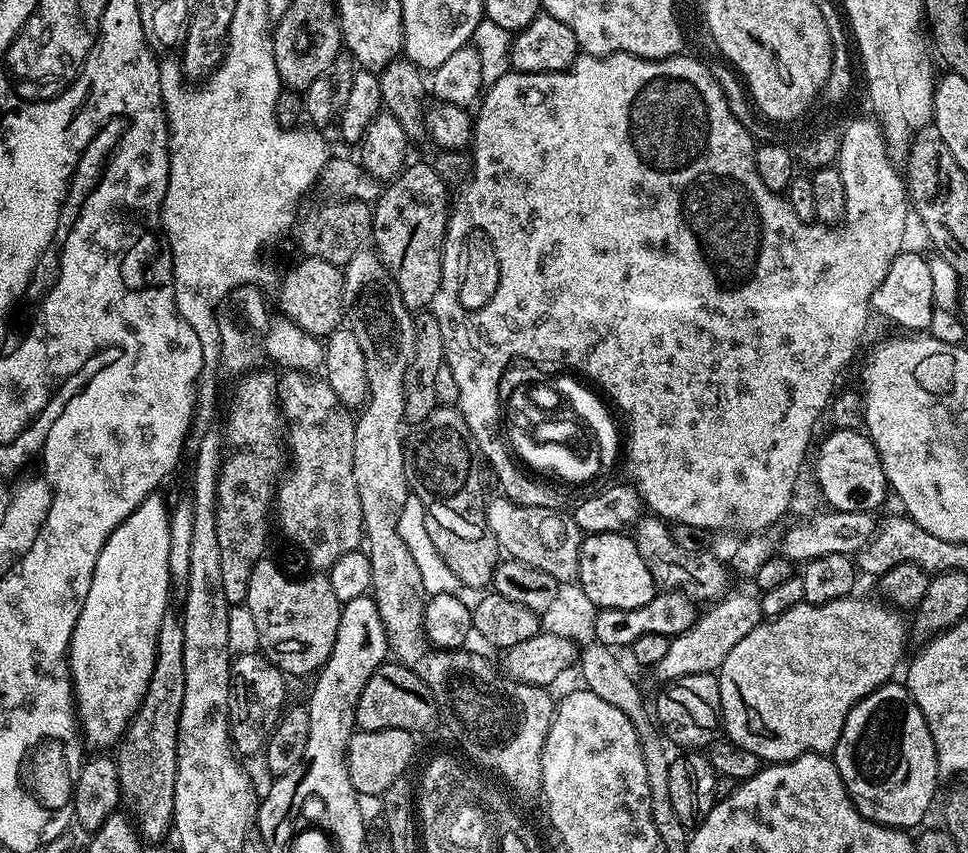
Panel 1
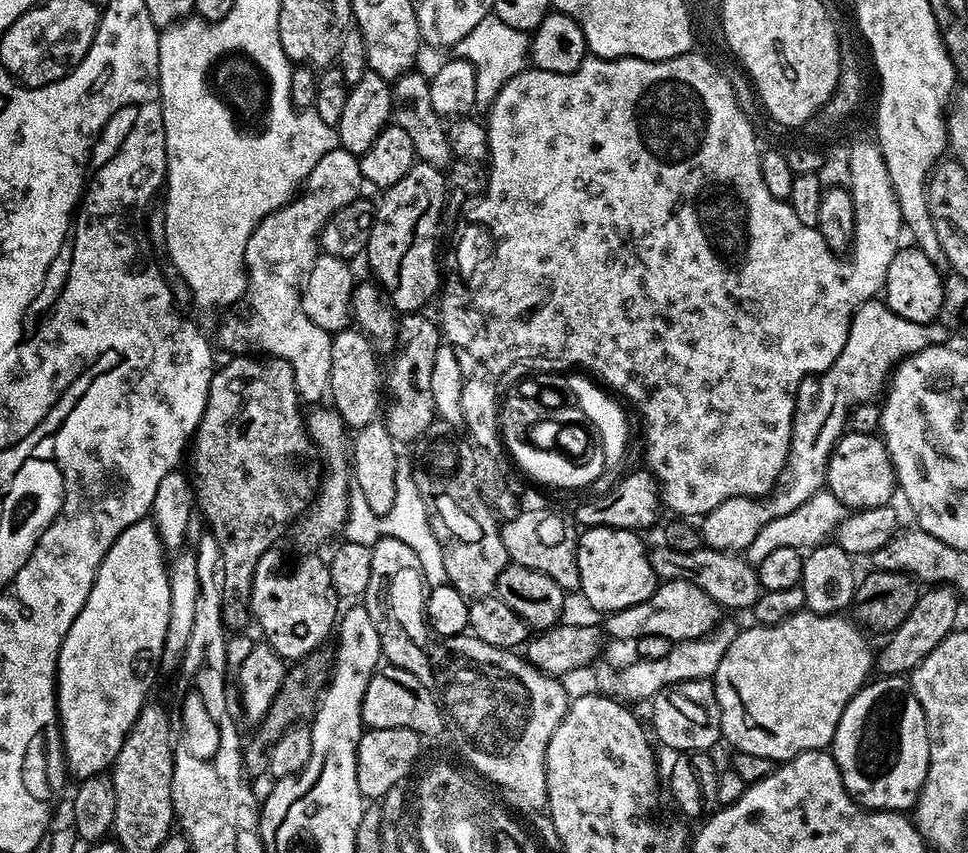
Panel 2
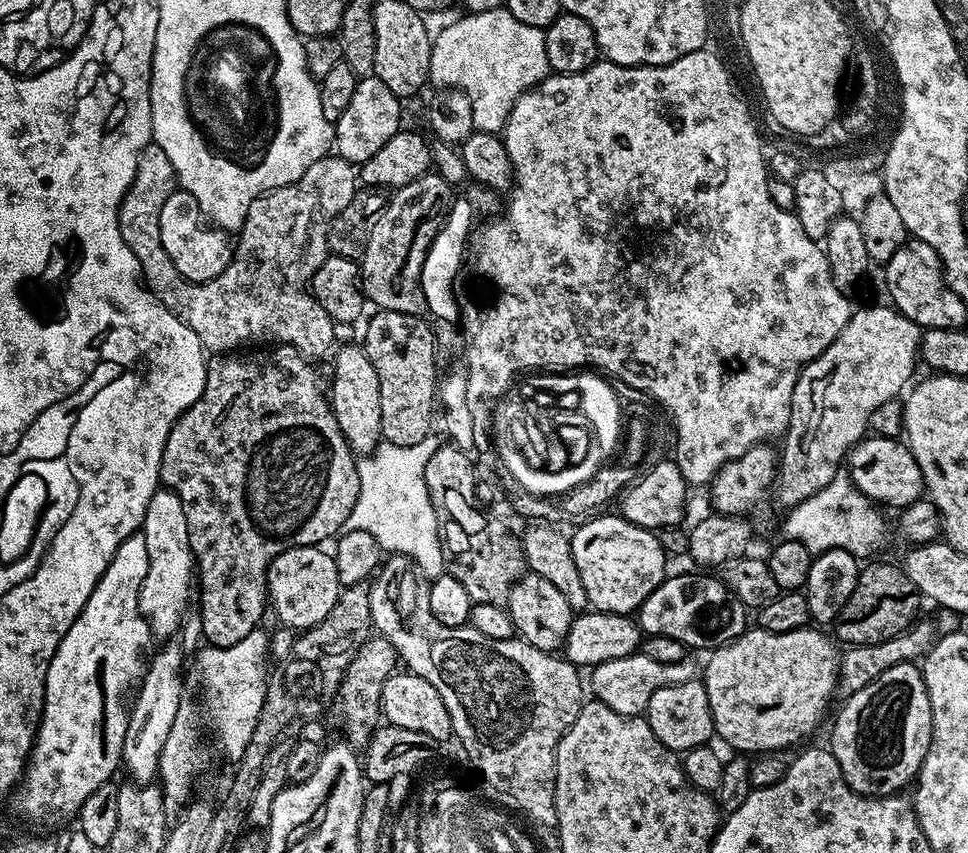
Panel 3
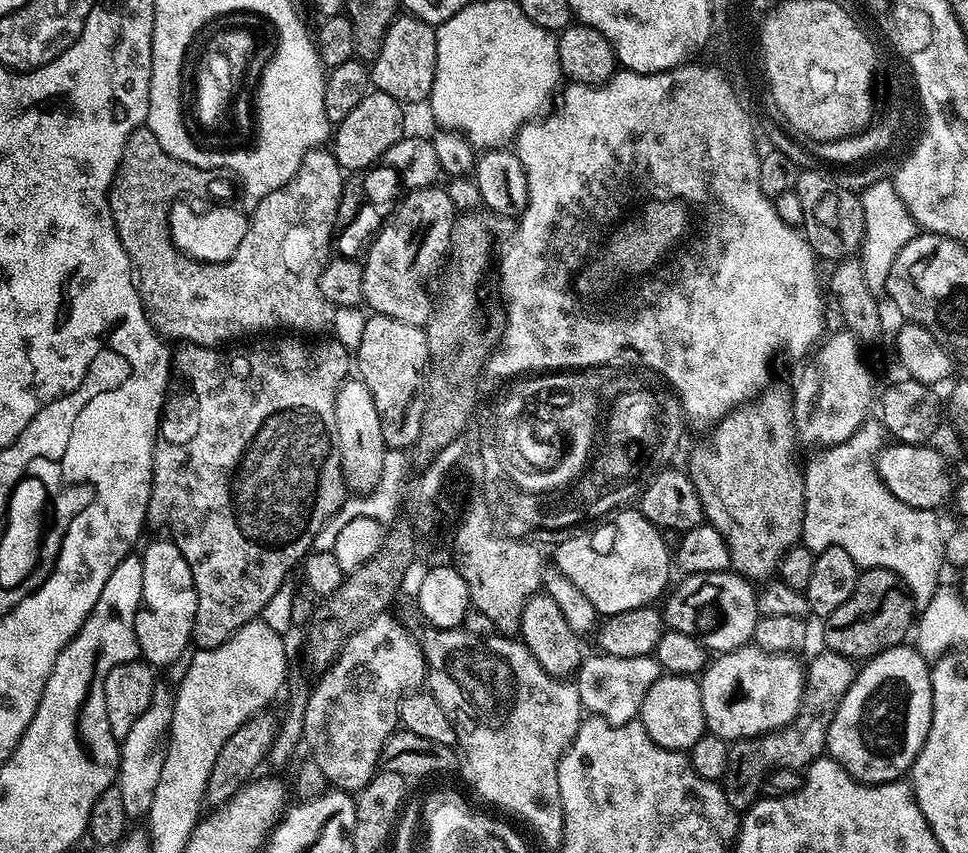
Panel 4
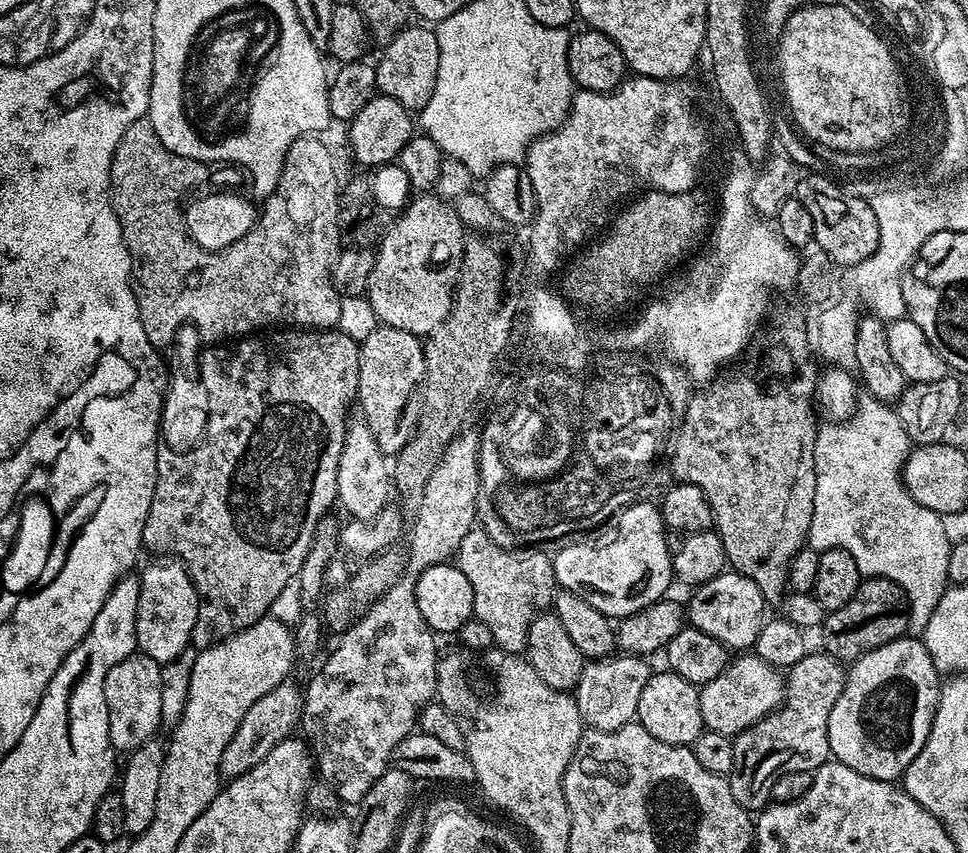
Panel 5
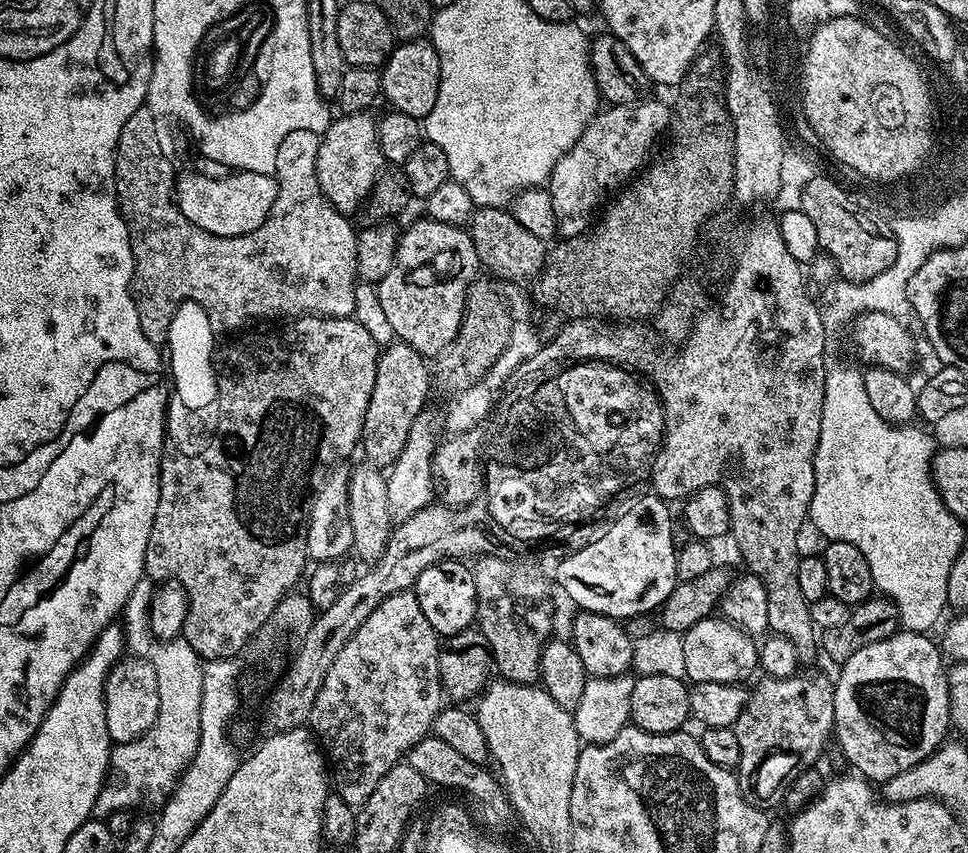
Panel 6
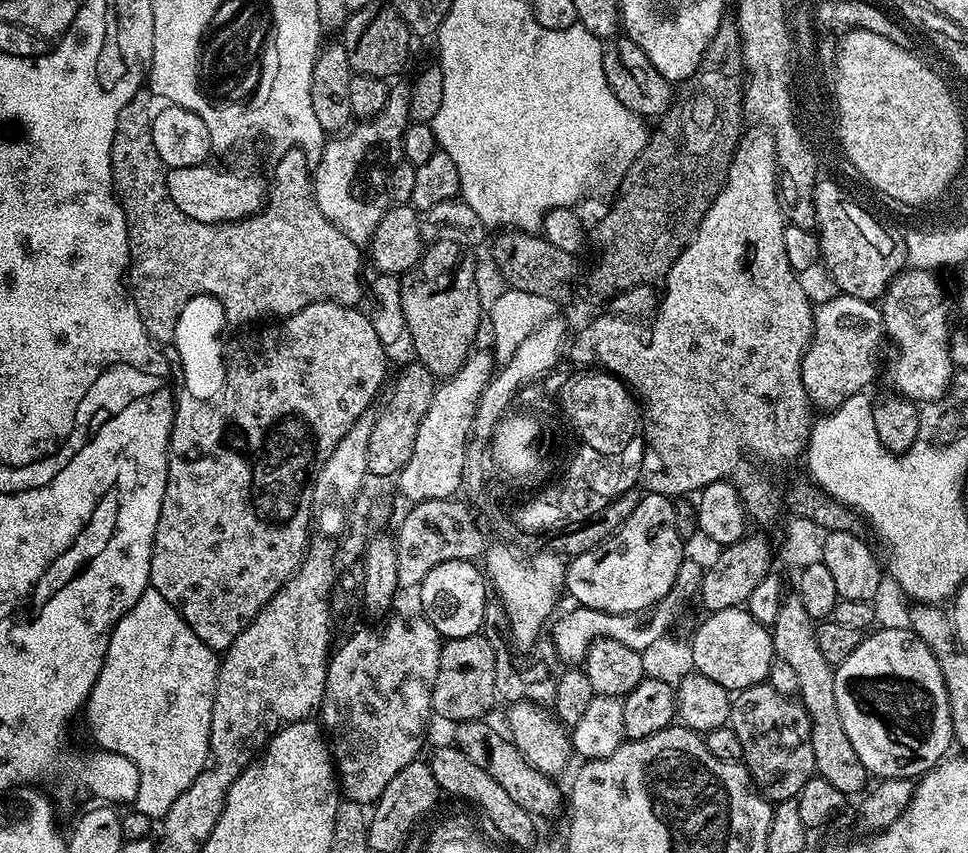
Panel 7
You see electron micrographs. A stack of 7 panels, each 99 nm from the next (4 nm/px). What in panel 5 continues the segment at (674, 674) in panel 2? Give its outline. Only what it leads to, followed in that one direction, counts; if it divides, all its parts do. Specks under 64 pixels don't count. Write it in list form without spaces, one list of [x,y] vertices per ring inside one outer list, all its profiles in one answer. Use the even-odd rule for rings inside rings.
[[[613,654],[602,660],[585,663],[582,678],[574,690],[580,717],[589,729],[613,732],[636,720],[638,698],[650,675],[649,661],[643,656]]]

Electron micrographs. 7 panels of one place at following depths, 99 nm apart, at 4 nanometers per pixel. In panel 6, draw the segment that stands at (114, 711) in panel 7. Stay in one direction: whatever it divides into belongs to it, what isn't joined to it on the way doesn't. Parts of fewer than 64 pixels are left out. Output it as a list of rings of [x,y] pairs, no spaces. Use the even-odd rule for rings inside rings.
[[[145,578],[134,586],[134,590],[129,594],[128,601],[122,613],[122,627],[124,629],[124,642],[127,651],[133,657],[140,657],[151,662],[158,676],[158,696],[161,698],[161,705],[158,706],[157,720],[144,736],[128,744],[116,744],[112,750],[111,767],[121,776],[124,781],[121,784],[105,786],[98,794],[96,805],[92,811],[92,816],[96,818],[107,818],[111,812],[119,812],[127,809],[128,804],[136,804],[143,796],[149,796],[156,803],[156,806],[163,805],[164,801],[171,796],[176,784],[180,780],[180,775],[186,770],[188,763],[194,758],[198,750],[198,738],[200,737],[200,715],[202,714],[202,674],[204,664],[200,655],[195,652],[190,645],[182,638],[166,640],[161,642],[152,633],[149,612],[151,610],[152,597],[154,593],[153,581]]]

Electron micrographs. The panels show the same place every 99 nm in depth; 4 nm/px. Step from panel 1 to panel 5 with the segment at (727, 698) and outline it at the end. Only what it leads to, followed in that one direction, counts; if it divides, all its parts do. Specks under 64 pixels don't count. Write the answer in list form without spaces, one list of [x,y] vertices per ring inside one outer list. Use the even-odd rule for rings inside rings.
[[[740,654],[733,659],[718,678],[700,688],[702,722],[705,729],[718,734],[735,737],[746,731],[751,724],[756,724],[763,716],[775,712],[784,702],[785,677],[781,669],[762,662],[754,654]]]

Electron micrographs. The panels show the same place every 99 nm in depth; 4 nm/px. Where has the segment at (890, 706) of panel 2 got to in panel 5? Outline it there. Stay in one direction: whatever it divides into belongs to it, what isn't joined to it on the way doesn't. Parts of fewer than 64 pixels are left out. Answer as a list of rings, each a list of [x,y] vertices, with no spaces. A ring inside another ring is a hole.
[[[901,638],[867,652],[847,669],[842,694],[830,710],[831,755],[863,776],[899,781],[930,734],[941,683],[923,639]]]

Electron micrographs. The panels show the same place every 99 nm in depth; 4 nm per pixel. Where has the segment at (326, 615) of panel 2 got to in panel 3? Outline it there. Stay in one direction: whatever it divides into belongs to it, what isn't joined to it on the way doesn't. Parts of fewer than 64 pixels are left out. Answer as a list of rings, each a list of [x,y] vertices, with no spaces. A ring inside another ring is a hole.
[[[320,546],[291,548],[272,560],[268,568],[268,598],[271,611],[276,611],[283,627],[293,630],[313,628],[326,618],[326,614],[330,614],[330,610],[334,610],[342,585],[335,555],[324,550]]]

